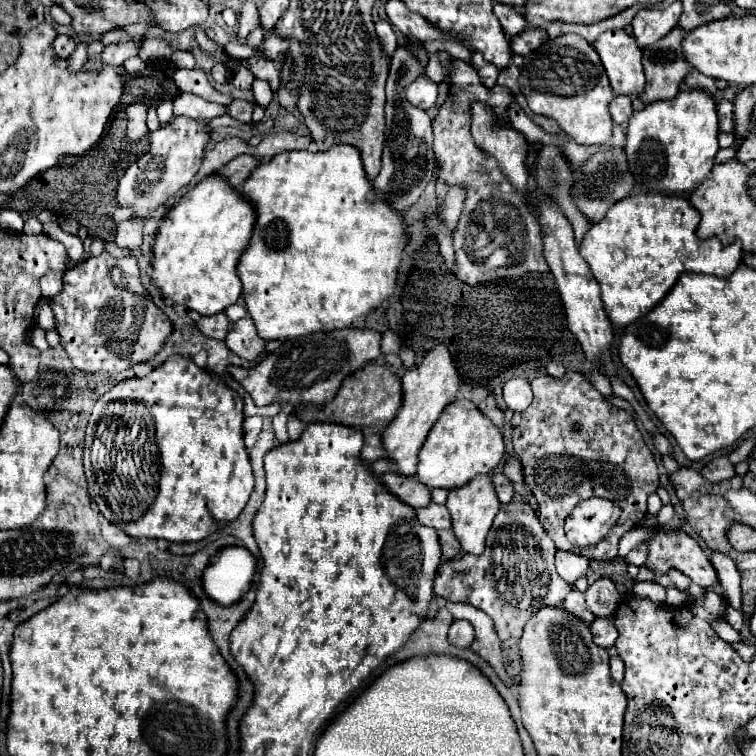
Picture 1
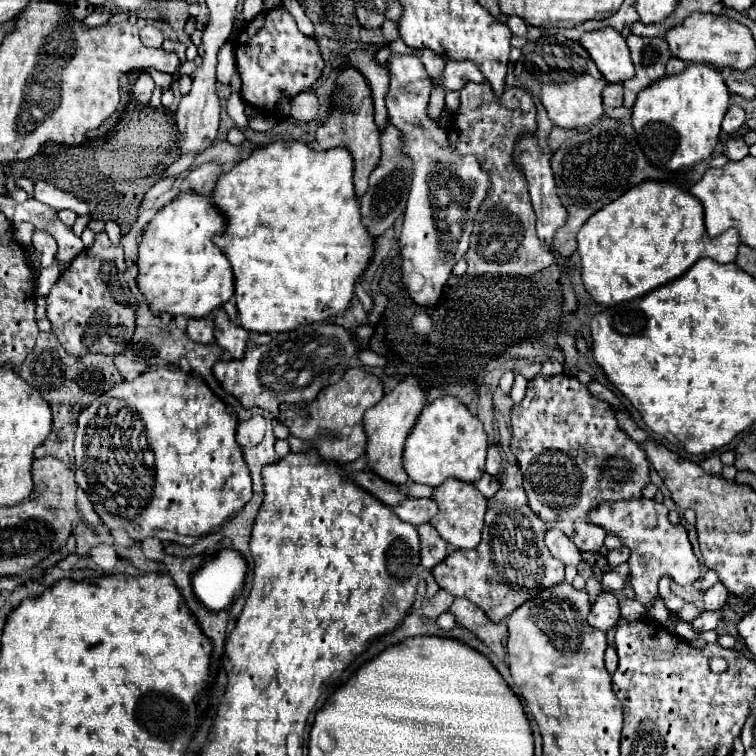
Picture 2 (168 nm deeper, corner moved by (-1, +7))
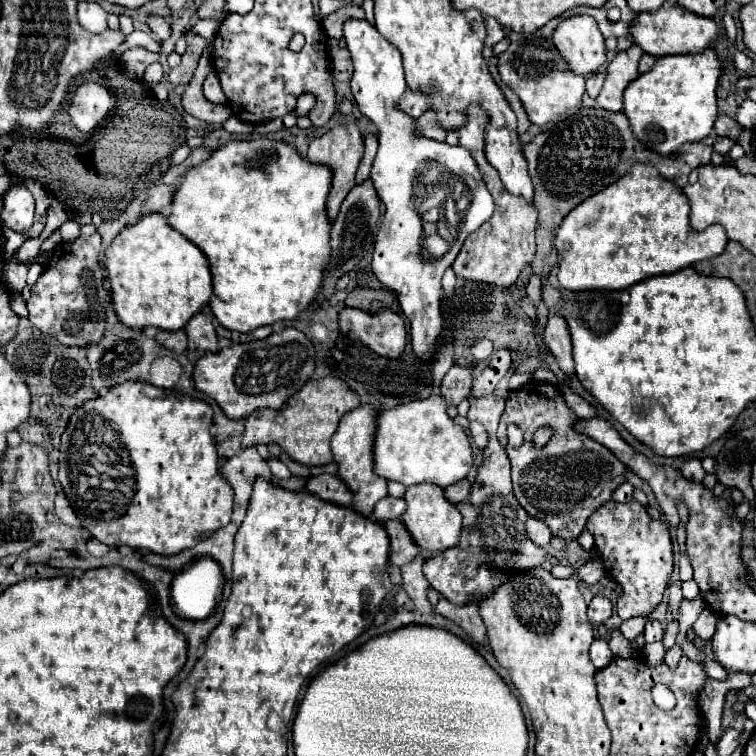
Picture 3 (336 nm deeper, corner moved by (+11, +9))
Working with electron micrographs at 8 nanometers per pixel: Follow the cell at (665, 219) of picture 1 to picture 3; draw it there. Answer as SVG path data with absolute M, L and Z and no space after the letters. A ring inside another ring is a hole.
M634 165L622 175L618 181L608 185L606 189L594 193L576 205L560 223L556 231L556 249L558 249L558 281L564 289L580 291L580 289L612 289L620 291L632 287L634 283L664 275L676 273L684 267L690 267L702 259L710 259L724 251L728 237L724 227L710 225L704 231L696 231L688 221L688 199L680 187L672 181L664 179L650 165Z

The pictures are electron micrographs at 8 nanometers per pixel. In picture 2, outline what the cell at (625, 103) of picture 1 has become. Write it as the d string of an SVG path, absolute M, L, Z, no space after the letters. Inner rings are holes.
M608 85L604 89L604 105L606 107L622 107L622 95L624 95L624 87L622 85Z

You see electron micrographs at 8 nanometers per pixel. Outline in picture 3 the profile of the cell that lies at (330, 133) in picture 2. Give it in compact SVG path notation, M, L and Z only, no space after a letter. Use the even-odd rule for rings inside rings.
M352 123L338 125L334 129L330 129L326 135L314 139L310 143L310 147L308 147L308 161L310 163L320 163L320 165L324 165L324 167L328 167L332 171L332 187L330 187L328 201L326 201L326 213L328 213L330 223L336 219L342 201L346 199L350 189L356 185L354 175L356 175L358 163L362 159L362 153L364 153L364 139L362 139L358 127L352 125Z

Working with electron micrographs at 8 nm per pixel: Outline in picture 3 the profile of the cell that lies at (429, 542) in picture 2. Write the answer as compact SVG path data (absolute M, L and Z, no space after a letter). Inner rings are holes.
M384 521L382 523L388 537L390 537L390 551L388 551L388 561L390 565L404 565L410 563L420 549L416 547L416 543L412 543L412 539L408 539L408 531L404 531L404 525L400 521Z

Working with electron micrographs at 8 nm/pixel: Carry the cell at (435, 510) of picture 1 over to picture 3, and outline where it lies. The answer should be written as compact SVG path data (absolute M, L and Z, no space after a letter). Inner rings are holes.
M384 497L376 503L374 507L374 513L372 513L372 519L376 521L388 521L388 519L400 519L400 515L404 513L404 499L394 499L394 497Z

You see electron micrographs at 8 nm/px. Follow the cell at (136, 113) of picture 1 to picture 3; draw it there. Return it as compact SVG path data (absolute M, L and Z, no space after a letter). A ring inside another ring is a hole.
M128 49L122 57L120 57L120 63L124 65L124 71L128 77L134 77L134 79L142 79L142 73L144 69L150 65L150 63L156 63L158 61L158 53L150 53L146 49Z

